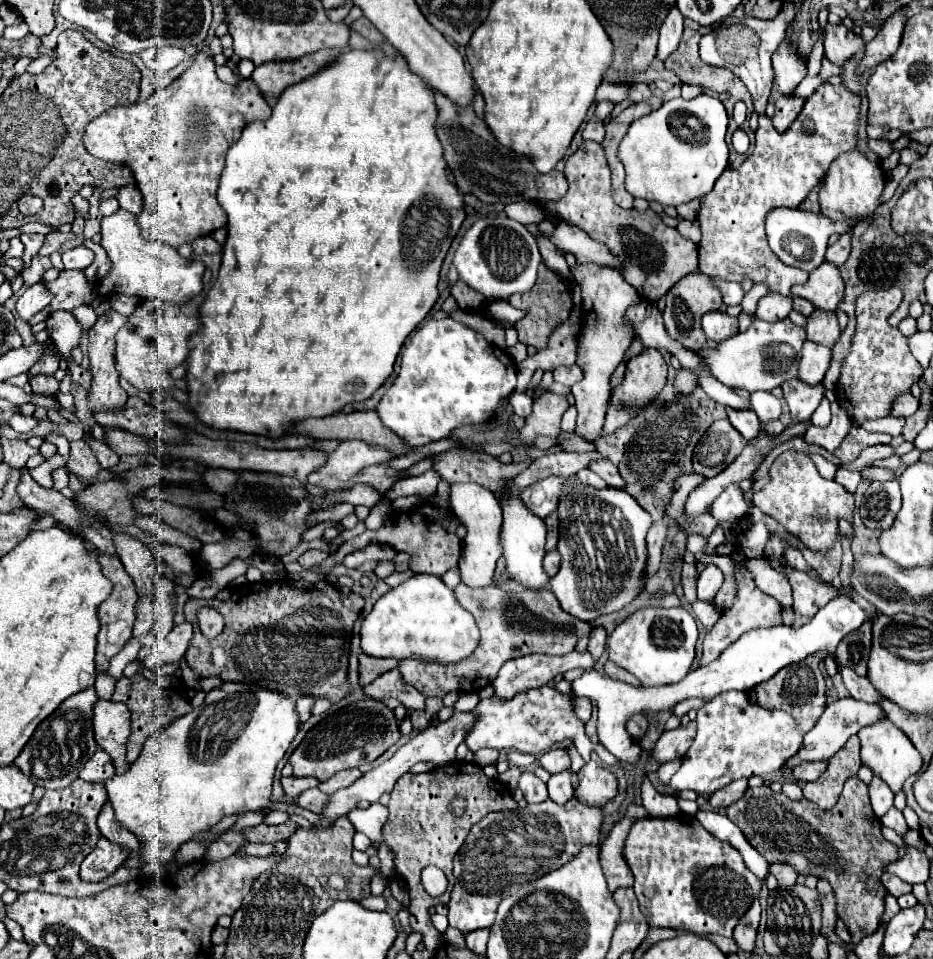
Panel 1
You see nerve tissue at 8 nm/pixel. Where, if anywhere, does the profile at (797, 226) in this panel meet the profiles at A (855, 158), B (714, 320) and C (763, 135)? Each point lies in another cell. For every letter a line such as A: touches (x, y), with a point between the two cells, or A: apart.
A: touches (832, 220)
B: apart
C: touches (769, 245)

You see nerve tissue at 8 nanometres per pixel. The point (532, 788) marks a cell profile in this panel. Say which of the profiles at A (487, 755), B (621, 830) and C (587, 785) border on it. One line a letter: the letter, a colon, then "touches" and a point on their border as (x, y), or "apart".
A: apart
B: apart
C: apart

